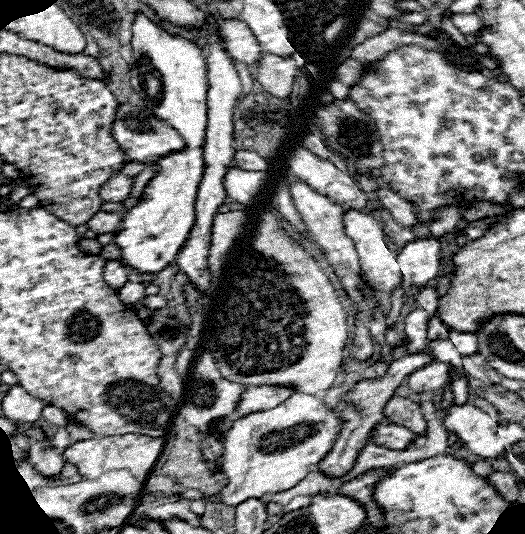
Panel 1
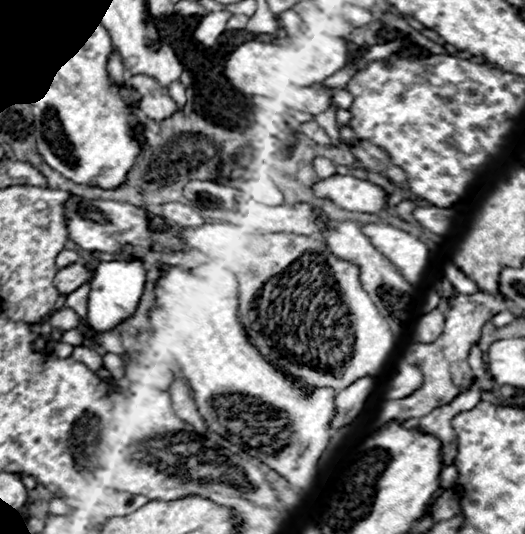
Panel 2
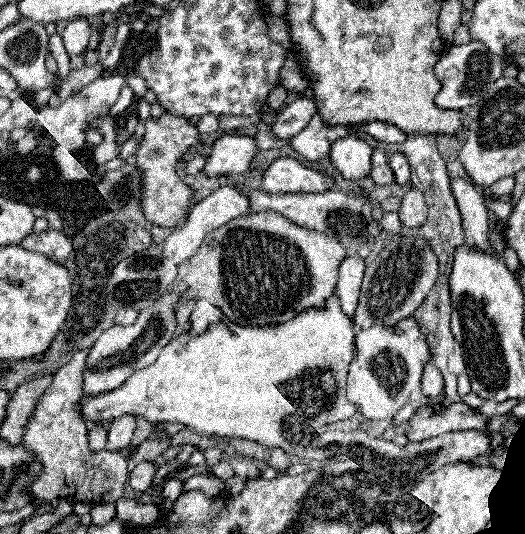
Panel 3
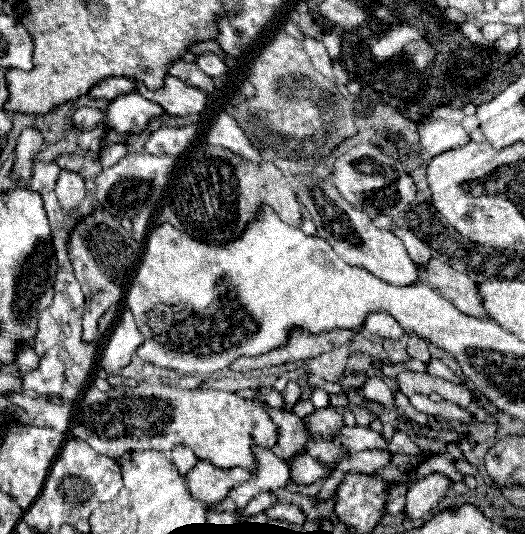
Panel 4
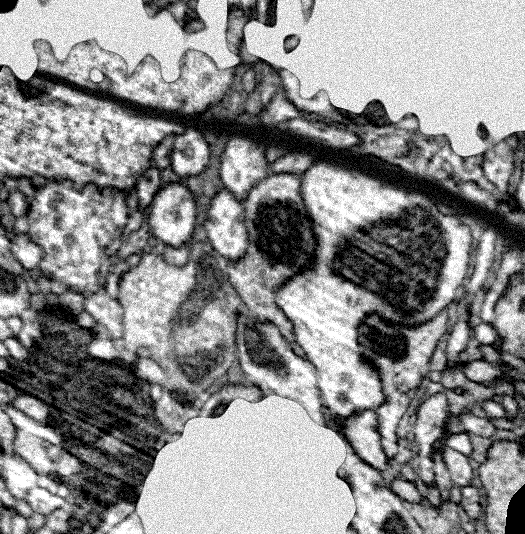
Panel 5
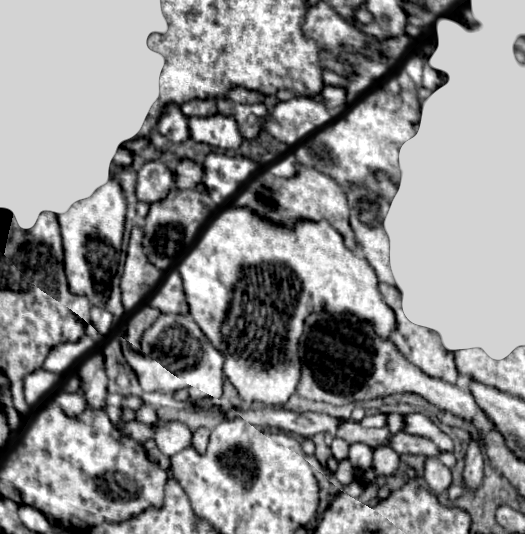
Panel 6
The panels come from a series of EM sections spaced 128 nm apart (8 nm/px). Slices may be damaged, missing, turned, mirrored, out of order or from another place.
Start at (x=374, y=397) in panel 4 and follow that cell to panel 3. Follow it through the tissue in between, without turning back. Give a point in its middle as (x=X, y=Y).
(x=142, y=480)

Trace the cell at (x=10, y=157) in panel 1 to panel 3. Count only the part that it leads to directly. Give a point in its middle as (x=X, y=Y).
(x=57, y=432)

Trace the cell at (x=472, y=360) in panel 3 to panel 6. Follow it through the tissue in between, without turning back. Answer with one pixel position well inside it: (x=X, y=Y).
(x=91, y=223)

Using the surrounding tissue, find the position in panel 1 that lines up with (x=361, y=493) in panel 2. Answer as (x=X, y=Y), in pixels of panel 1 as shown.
(x=312, y=528)

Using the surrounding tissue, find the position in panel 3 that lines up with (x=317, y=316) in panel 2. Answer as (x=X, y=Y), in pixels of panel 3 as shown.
(x=278, y=282)

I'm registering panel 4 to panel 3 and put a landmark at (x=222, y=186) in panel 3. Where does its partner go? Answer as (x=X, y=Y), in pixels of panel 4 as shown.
(x=233, y=118)

